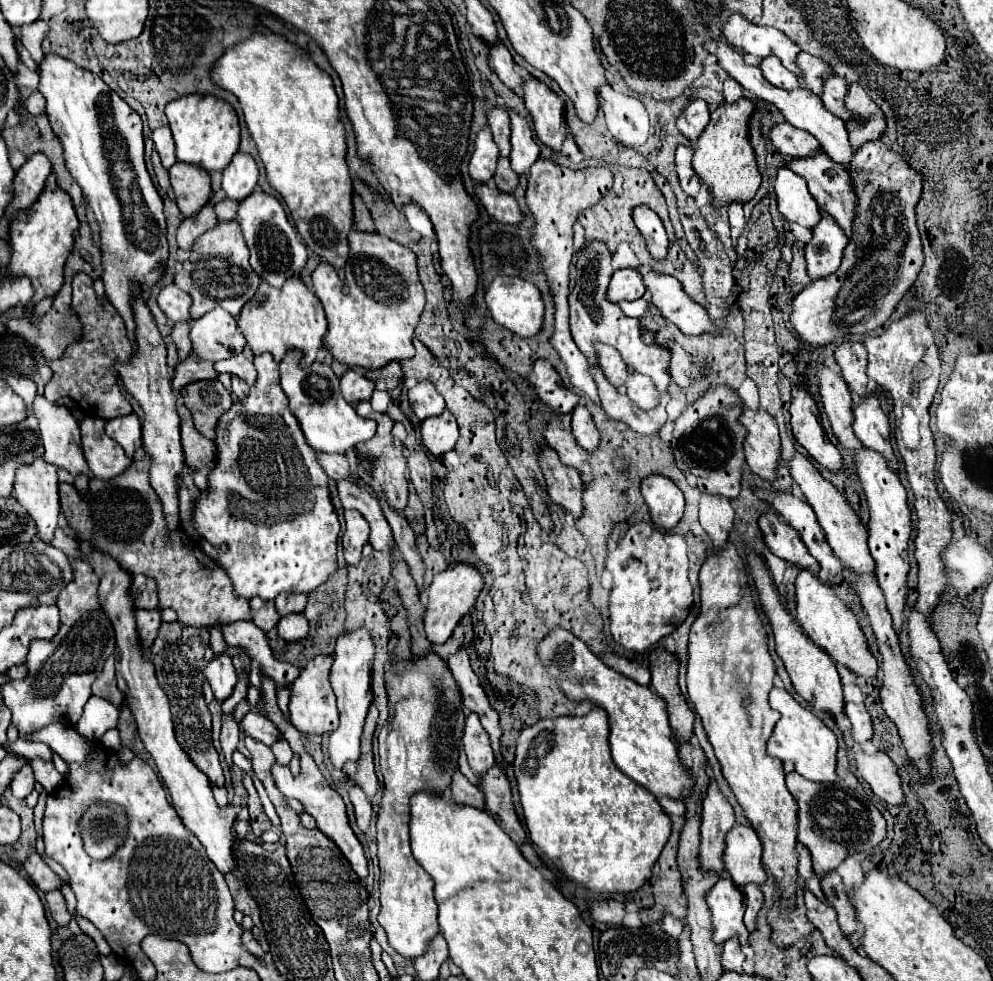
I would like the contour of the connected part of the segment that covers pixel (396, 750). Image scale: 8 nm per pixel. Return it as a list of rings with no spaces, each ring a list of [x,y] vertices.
[[[438,655],[426,659],[394,661],[386,673],[388,689],[388,723],[384,723],[380,743],[380,771],[384,775],[384,795],[378,813],[378,861],[380,861],[380,915],[378,923],[388,935],[388,943],[406,959],[426,953],[430,941],[440,933],[436,921],[436,901],[432,895],[434,881],[418,863],[414,863],[408,823],[410,797],[416,791],[444,793],[454,769],[458,769],[458,737],[464,729],[460,689],[452,679],[446,663]]]

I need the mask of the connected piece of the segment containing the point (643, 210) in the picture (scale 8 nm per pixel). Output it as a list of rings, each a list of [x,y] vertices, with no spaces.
[[[638,205],[634,207],[634,223],[638,227],[638,231],[642,233],[642,237],[646,239],[646,247],[650,251],[650,255],[656,259],[656,261],[662,261],[666,259],[668,255],[668,237],[666,237],[666,231],[664,231],[664,225],[660,221],[660,217],[646,205]]]

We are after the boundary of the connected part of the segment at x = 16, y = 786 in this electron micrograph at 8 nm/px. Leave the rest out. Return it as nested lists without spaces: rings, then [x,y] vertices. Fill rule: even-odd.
[[[24,765],[12,779],[10,783],[10,789],[12,789],[12,795],[16,799],[24,799],[30,795],[30,791],[34,789],[34,773],[32,773],[32,767],[30,765]]]

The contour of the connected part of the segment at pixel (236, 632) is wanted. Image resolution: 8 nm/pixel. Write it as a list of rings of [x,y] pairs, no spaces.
[[[238,621],[224,625],[224,641],[228,647],[240,647],[244,655],[250,657],[250,685],[254,685],[262,695],[262,681],[272,679],[276,689],[290,687],[300,669],[290,663],[282,663],[274,659],[264,631],[260,631],[252,621]]]

